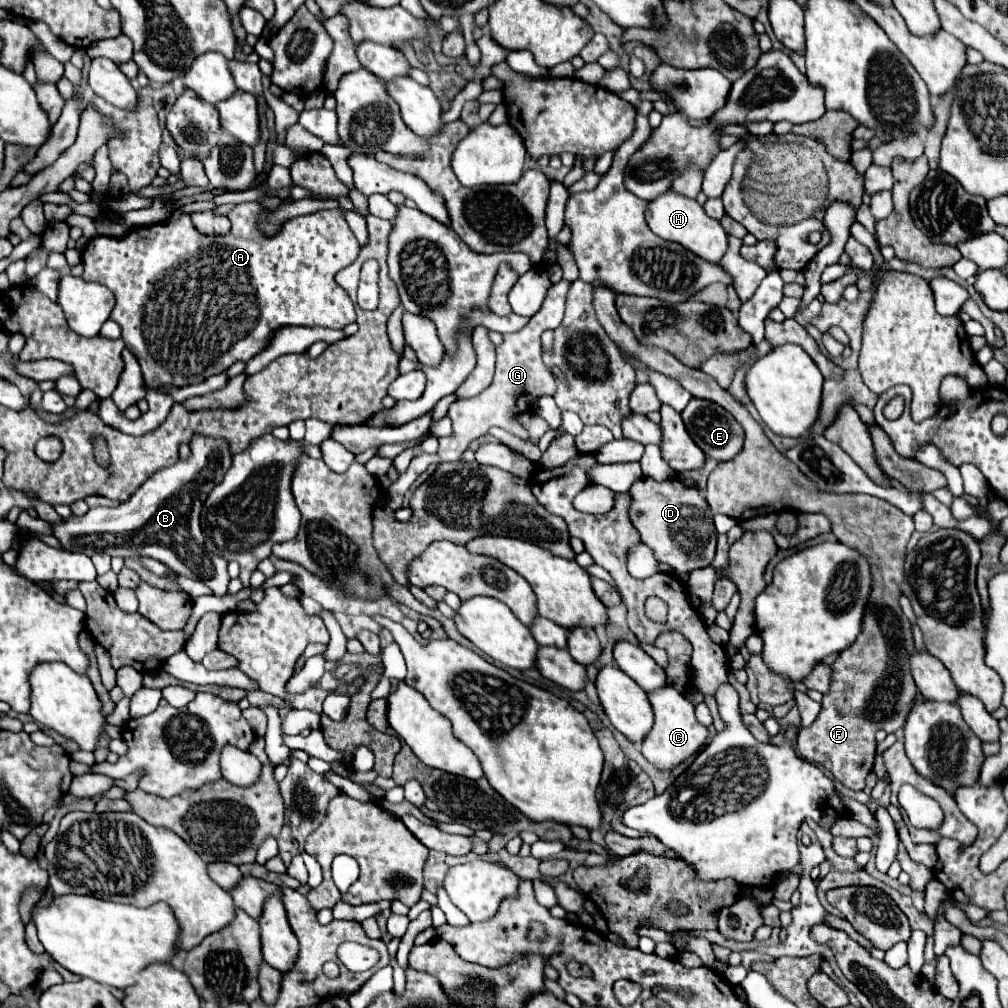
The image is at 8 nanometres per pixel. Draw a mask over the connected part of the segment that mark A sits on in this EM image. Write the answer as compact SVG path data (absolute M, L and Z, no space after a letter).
M256 201L234 207L228 213L228 219L232 223L232 231L224 237L200 235L194 229L190 217L182 215L172 223L156 223L150 227L132 229L124 239L90 239L88 249L82 253L82 279L106 285L114 293L116 305L110 319L120 325L126 347L134 353L140 367L144 369L146 399L150 405L146 413L132 421L126 419L112 399L100 399L98 415L104 425L134 437L146 435L162 425L174 405L170 395L162 395L164 385L194 385L228 369L238 359L248 361L266 347L270 335L282 325L342 329L344 325L356 321L354 305L348 293L334 281L336 273L352 265L360 251L360 243L356 241L340 209L294 217L286 221L274 237L264 237L264 233L258 229L260 203Z

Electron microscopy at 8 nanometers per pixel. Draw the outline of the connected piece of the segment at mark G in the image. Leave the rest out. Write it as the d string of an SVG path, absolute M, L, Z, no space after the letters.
M562 279L558 283L554 283L550 289L548 289L548 295L542 303L542 309L528 321L528 325L518 331L518 333L510 333L510 335L504 335L504 343L500 347L496 347L496 353L498 353L498 359L496 359L496 375L494 375L494 381L490 387L486 387L480 395L476 397L470 397L470 399L456 399L448 413L450 413L450 419L452 419L452 425L456 425L458 429L464 429L466 427L466 433L460 433L460 435L466 435L466 445L480 437L480 435L486 435L490 427L498 425L498 427L504 427L506 431L518 435L518 437L526 437L528 433L522 429L522 425L516 421L516 415L532 409L532 403L540 397L540 395L554 395L556 391L556 383L554 383L554 377L550 373L550 369L542 363L542 351L540 351L540 335L544 329L556 329L564 317L564 301L566 301L566 293L570 289L570 281Z

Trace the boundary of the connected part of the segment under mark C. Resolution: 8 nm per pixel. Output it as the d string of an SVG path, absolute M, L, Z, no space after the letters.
M664 687L664 689L652 691L652 693L648 693L648 699L652 703L656 719L654 719L654 727L646 735L640 751L656 769L672 771L684 759L692 759L704 749L706 737L708 737L708 727L698 723L698 719L694 715L694 705L690 701L686 701L684 695L678 693L674 687Z

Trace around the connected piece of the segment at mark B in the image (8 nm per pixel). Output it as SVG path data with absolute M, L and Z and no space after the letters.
M194 437L190 443L192 455L188 461L178 461L154 473L130 499L116 507L94 507L82 517L70 517L60 525L54 525L56 539L68 549L88 557L106 553L112 557L152 557L170 567L174 573L202 581L216 597L224 597L228 589L226 561L212 555L204 547L204 535L200 529L200 487L206 483L216 485L224 479L232 453L226 441L212 437Z

